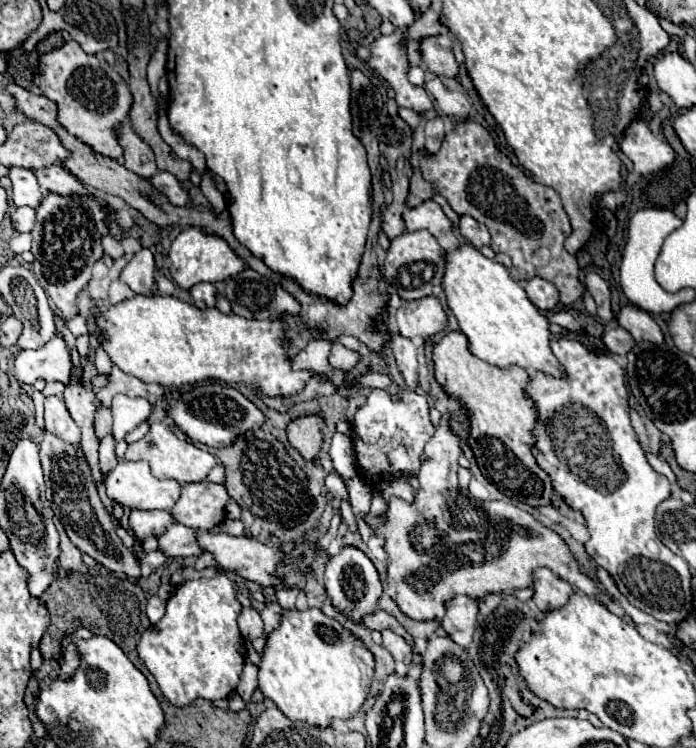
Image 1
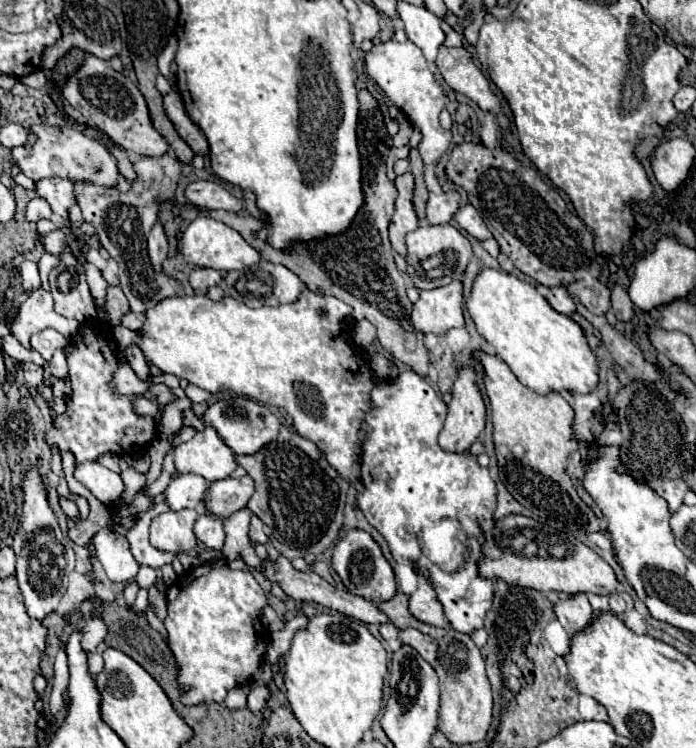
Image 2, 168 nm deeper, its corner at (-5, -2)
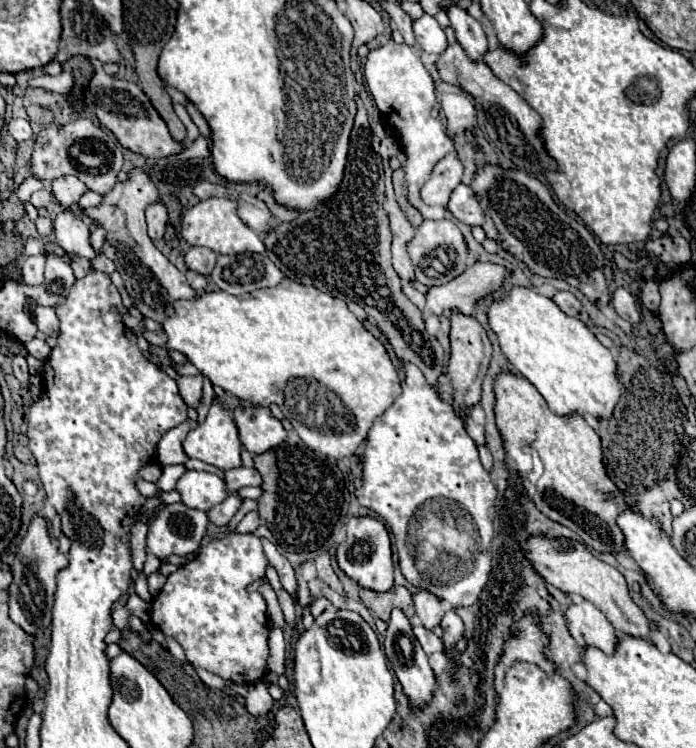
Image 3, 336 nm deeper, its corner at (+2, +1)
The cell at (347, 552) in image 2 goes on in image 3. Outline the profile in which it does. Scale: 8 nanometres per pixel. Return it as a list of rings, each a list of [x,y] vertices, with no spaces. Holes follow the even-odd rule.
[[[358,516],[350,518],[346,524],[346,542],[342,542],[336,550],[338,556],[338,566],[362,588],[370,588],[376,592],[386,592],[392,588],[394,578],[392,578],[392,548],[390,548],[390,534],[386,526],[370,516]]]

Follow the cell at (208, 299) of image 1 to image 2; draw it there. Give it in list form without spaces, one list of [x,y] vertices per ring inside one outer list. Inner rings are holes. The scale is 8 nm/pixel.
[[[193,269],[189,275],[191,287],[199,293],[205,293],[213,285],[221,285],[223,275],[219,271],[205,271],[205,269]]]

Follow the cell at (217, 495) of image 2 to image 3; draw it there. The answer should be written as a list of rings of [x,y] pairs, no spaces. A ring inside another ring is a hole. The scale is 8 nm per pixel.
[[[234,468],[234,470],[226,470],[226,486],[230,490],[238,490],[242,486],[260,486],[262,484],[262,476],[256,468]]]

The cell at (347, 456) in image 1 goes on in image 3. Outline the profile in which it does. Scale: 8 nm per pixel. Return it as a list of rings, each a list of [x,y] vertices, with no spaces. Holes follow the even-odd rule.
[[[284,278],[280,284],[272,286],[272,288],[260,288],[260,290],[254,290],[254,292],[248,292],[248,294],[242,294],[242,296],[232,296],[228,292],[222,292],[222,290],[216,290],[216,292],[206,292],[202,296],[198,296],[198,300],[178,300],[178,304],[174,304],[174,316],[170,320],[164,320],[164,330],[166,330],[166,336],[168,336],[168,348],[174,348],[174,350],[180,350],[182,354],[186,354],[188,362],[192,362],[204,376],[208,376],[212,380],[214,386],[220,386],[224,388],[226,392],[246,400],[246,402],[252,402],[252,404],[258,404],[258,406],[270,406],[270,404],[278,404],[284,412],[284,416],[288,416],[288,420],[292,422],[294,430],[298,432],[298,436],[302,438],[302,442],[308,446],[308,448],[314,448],[330,458],[344,458],[344,456],[352,456],[356,452],[356,448],[366,440],[366,434],[368,430],[372,428],[372,422],[400,396],[402,388],[400,388],[400,378],[398,378],[398,372],[388,356],[388,350],[384,348],[384,344],[374,338],[364,326],[362,322],[346,308],[346,302],[336,298],[336,296],[330,296],[330,294],[324,294],[320,292],[318,288],[314,286],[304,286],[304,284],[298,284],[290,278]],[[286,382],[288,382],[288,408],[286,408],[286,396],[284,396],[284,390],[286,390]]]

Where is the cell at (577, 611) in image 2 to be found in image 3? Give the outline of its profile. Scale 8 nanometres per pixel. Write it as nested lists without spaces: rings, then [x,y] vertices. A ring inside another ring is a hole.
[[[588,600],[572,604],[566,610],[566,620],[570,634],[582,648],[594,646],[600,648],[604,654],[614,654],[618,634],[598,606]]]

